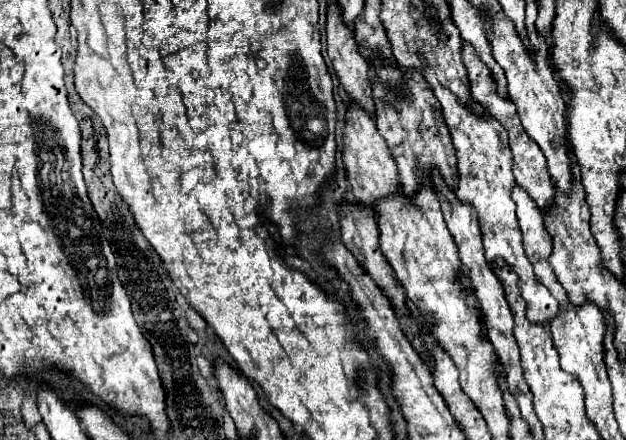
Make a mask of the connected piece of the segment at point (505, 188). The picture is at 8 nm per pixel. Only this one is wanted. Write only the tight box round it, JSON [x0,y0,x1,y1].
[424,69,560,325]

